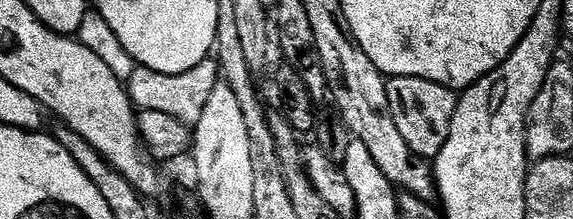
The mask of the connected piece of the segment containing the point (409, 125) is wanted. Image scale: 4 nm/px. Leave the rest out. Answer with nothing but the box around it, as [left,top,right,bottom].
[387,76,457,158]

